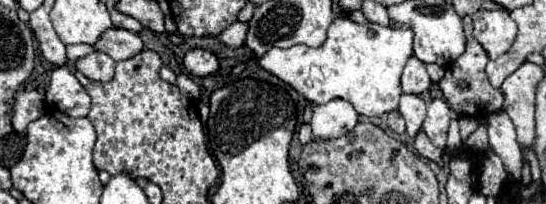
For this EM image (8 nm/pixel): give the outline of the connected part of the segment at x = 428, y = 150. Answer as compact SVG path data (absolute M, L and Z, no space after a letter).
M423 130L415 136L415 150L417 150L421 156L425 156L427 160L437 162L439 166L443 164L443 150L435 148L435 146L429 142L429 138L425 136L425 132L423 132Z

